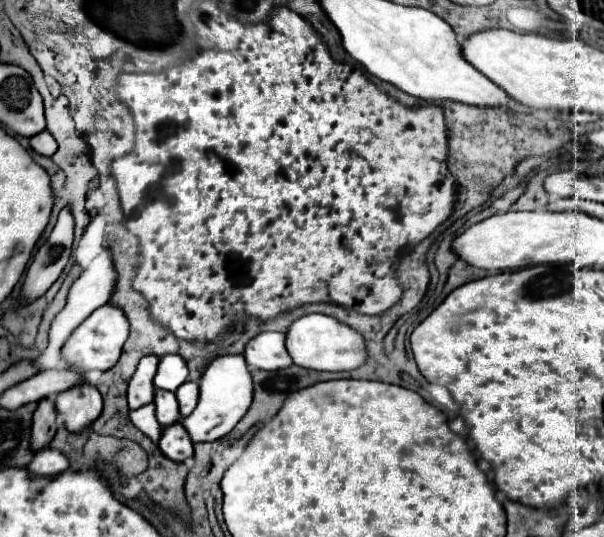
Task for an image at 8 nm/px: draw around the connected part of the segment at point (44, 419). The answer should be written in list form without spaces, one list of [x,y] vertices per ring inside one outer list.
[[[43,399],[33,415],[33,427],[31,427],[31,447],[33,453],[45,449],[53,435],[57,431],[57,413],[51,399]]]

